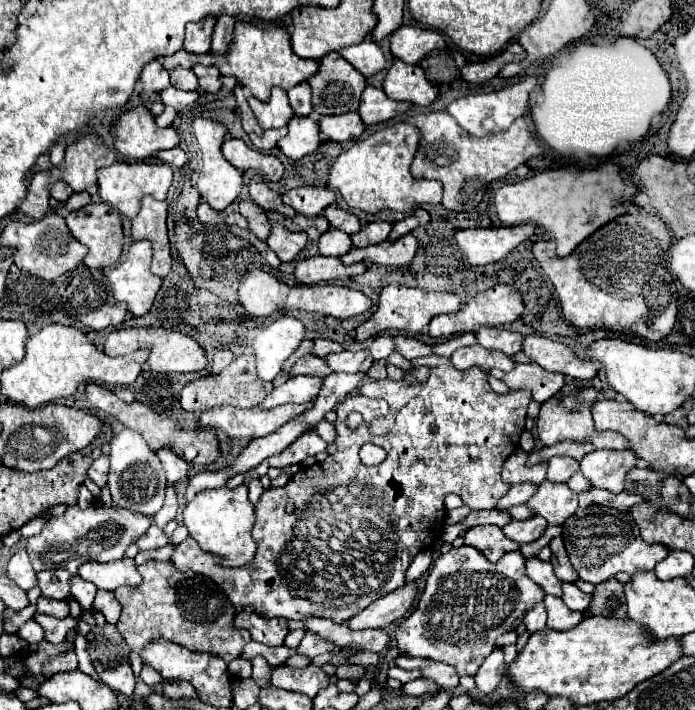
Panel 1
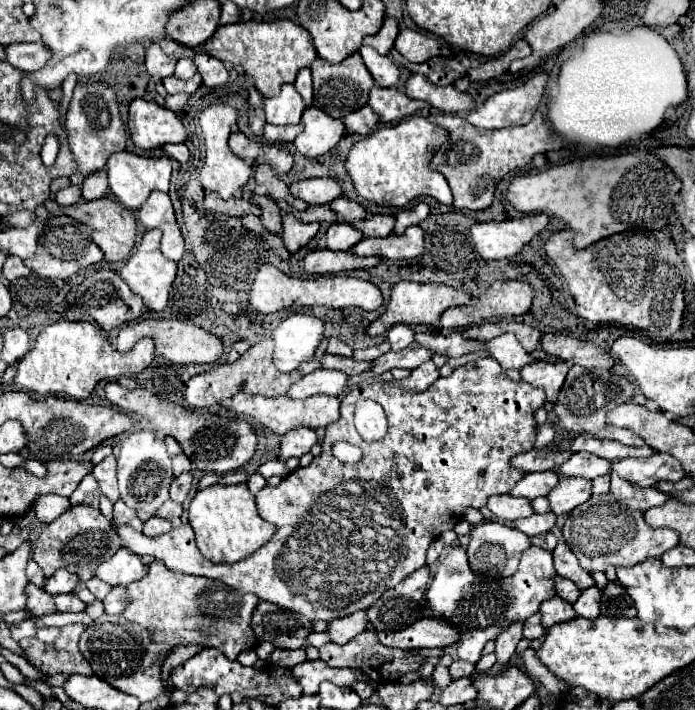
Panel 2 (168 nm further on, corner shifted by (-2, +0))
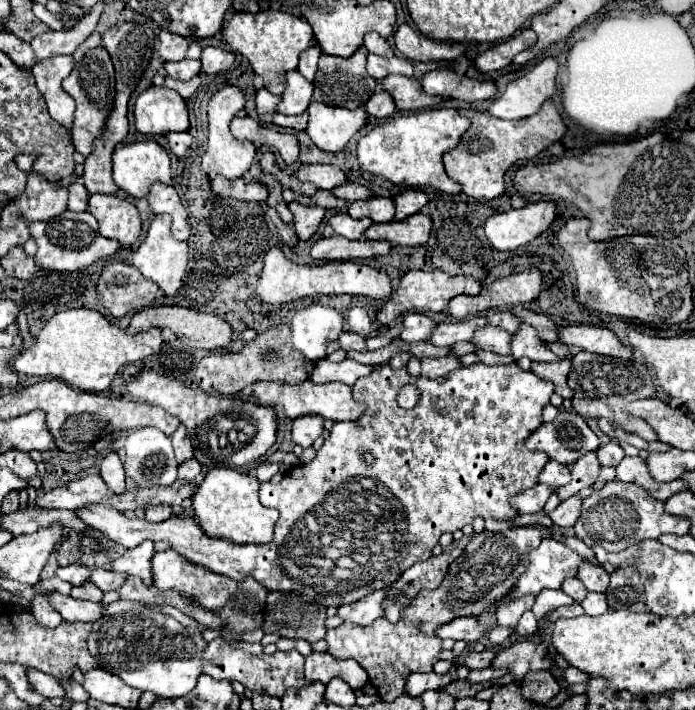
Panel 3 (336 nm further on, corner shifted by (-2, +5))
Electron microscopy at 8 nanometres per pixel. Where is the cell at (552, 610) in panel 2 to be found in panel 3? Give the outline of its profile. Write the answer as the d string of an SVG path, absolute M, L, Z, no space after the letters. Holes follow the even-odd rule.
M542 590L538 596L536 596L536 602L532 606L532 612L536 616L536 620L544 618L548 612L556 610L558 606L564 606L564 604L572 604L574 600L568 598L568 594L564 594L562 590Z

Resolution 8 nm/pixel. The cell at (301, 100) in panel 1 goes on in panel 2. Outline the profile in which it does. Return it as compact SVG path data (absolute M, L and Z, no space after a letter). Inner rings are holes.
M308 67L298 73L294 87L296 87L296 91L302 95L306 107L308 107L308 105L312 103L312 77L310 77L310 69L308 69Z

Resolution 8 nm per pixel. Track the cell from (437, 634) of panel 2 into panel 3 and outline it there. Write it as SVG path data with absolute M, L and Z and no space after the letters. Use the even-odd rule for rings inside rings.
M456 618L442 626L442 630L436 630L440 638L452 638L452 640L468 640L478 642L486 634L486 626L480 624L476 618Z

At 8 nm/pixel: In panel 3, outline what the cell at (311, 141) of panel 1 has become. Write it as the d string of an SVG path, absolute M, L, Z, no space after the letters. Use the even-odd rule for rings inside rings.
M312 102L308 112L310 122L306 132L312 142L326 152L342 152L348 140L368 122L368 114L364 108L344 110Z

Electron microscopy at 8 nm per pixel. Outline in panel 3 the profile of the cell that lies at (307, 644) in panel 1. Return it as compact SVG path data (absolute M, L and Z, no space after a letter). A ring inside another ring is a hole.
M380 588L372 594L368 594L366 598L362 598L360 602L352 602L350 606L340 606L338 608L338 616L342 616L346 622L354 622L354 624L372 624L374 620L382 618L384 614L384 600L386 600L386 590L388 588Z

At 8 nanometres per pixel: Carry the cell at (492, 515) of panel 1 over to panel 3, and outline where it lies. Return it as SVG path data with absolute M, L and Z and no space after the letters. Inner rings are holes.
M538 484L538 486L534 486L532 490L524 490L520 496L512 498L512 506L516 506L516 510L518 510L520 514L540 512L552 492L554 492L552 486Z

